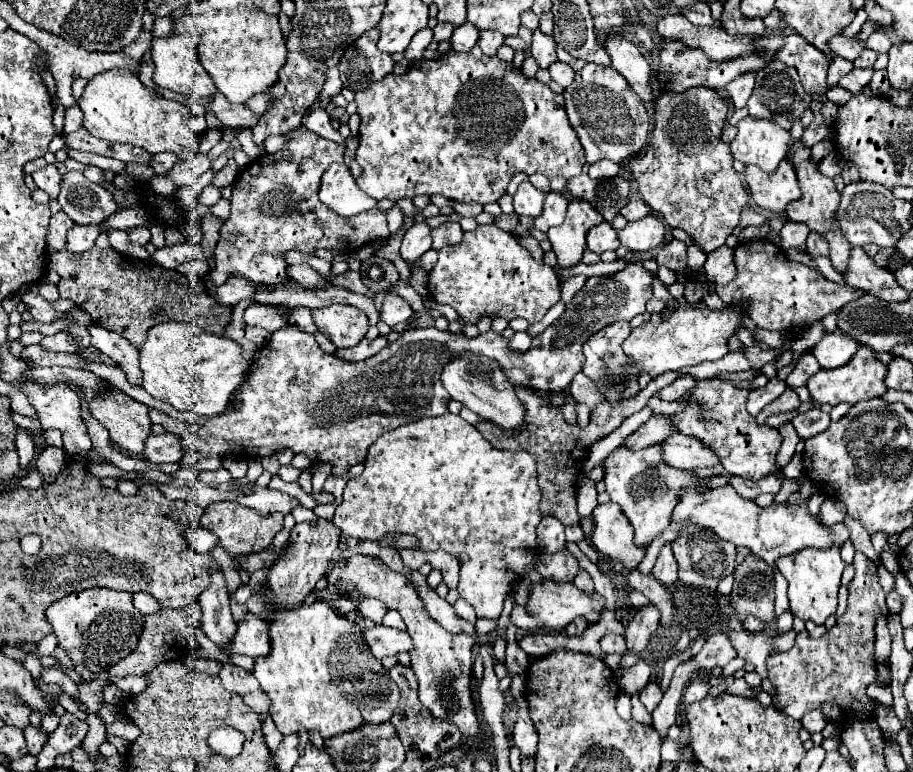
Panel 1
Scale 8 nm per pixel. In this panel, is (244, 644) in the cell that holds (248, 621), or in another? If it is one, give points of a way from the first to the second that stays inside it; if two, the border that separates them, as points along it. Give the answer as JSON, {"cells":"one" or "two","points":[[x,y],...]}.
{"cells":"one","points":[[250,634]]}

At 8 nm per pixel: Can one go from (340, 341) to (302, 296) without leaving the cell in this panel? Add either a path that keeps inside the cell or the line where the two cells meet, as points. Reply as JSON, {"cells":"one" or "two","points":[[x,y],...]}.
{"cells":"two","points":[[312,310],[333,304],[351,305],[366,313],[371,326]]}

